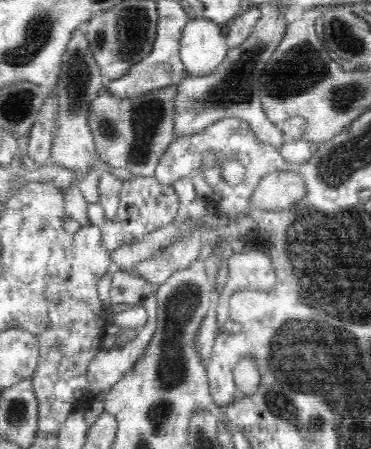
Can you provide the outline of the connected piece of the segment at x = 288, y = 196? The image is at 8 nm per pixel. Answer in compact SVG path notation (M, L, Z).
M290 171L272 172L263 176L251 196L251 206L258 211L291 207L306 194L304 179Z

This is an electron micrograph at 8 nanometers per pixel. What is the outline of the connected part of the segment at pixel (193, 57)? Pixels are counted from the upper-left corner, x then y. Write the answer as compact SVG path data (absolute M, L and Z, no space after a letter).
M191 19L184 26L179 44L179 55L186 75L207 75L223 63L228 52L221 26L207 19Z

